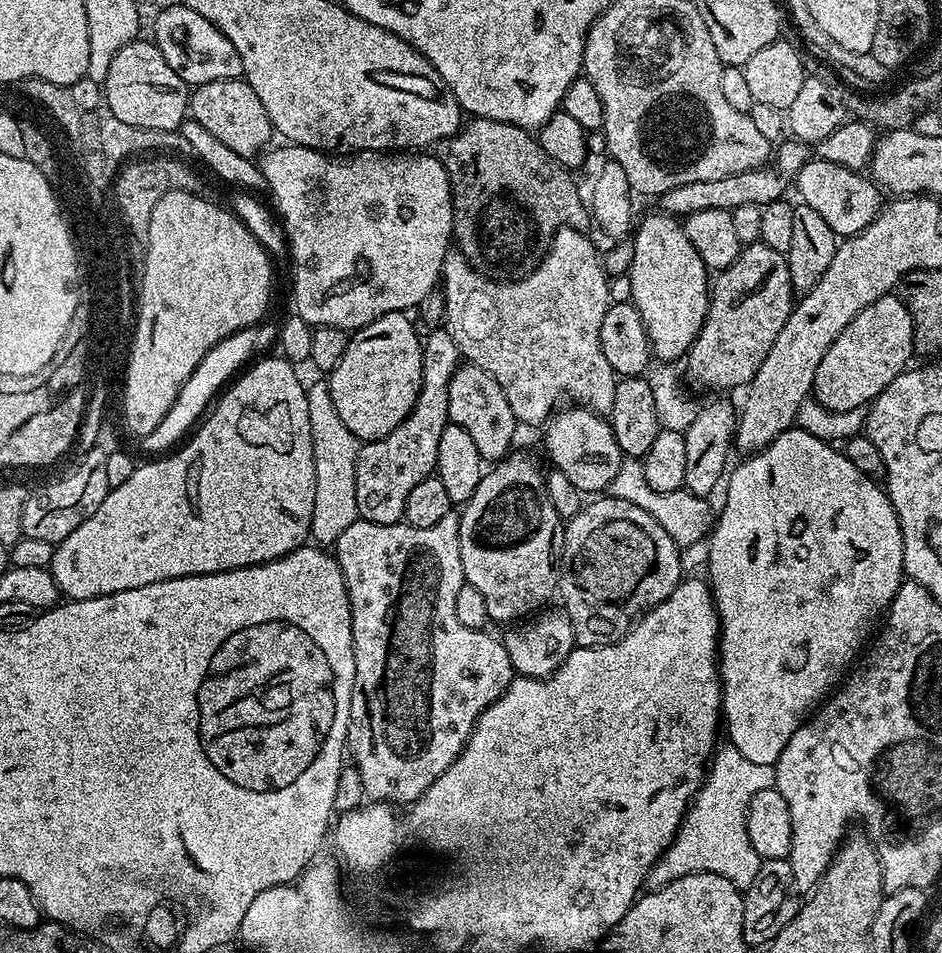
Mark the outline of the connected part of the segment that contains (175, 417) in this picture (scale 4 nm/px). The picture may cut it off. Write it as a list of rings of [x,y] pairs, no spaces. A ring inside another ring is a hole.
[[[264,322],[259,326],[243,328],[234,334],[230,334],[222,342],[218,342],[218,346],[214,346],[210,350],[210,354],[206,354],[206,358],[202,358],[202,362],[198,362],[194,374],[190,374],[190,378],[186,378],[186,382],[182,386],[178,398],[174,398],[174,406],[170,406],[170,410],[166,410],[166,418],[162,418],[162,422],[158,422],[158,426],[154,426],[154,430],[150,430],[150,434],[143,436],[142,444],[144,444],[145,450],[152,452],[148,454],[164,454],[169,450],[175,449],[177,445],[197,427],[198,421],[209,411],[213,401],[221,395],[225,385],[227,385],[253,357],[260,354],[255,354],[255,352],[260,352],[263,348],[270,347],[271,344],[273,347],[273,345],[277,343],[277,325],[275,323],[273,325],[268,323],[269,322]]]

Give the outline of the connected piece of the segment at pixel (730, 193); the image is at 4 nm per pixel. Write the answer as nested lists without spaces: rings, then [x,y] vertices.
[[[788,138],[775,149],[770,160],[770,166],[752,168],[742,174],[730,174],[730,178],[714,178],[714,182],[688,182],[659,197],[658,204],[661,204],[662,207],[660,208],[667,215],[677,218],[698,214],[698,210],[726,210],[731,212],[738,206],[754,206],[755,204],[763,206],[781,199],[787,188],[789,191],[798,170],[802,170],[802,166],[809,158],[809,145],[802,143],[801,140]]]

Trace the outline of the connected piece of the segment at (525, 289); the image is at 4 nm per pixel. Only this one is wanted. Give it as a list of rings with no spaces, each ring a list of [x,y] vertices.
[[[567,226],[559,228],[552,244],[544,254],[544,259],[531,272],[519,278],[509,279],[507,282],[497,282],[495,279],[485,276],[484,273],[477,272],[458,250],[449,251],[448,257],[444,260],[444,271],[442,273],[442,289],[444,288],[443,327],[447,328],[450,338],[454,338],[461,357],[467,363],[489,372],[494,378],[494,382],[498,382],[498,386],[502,386],[502,394],[506,394],[506,402],[510,402],[510,410],[514,410],[517,421],[521,425],[540,423],[540,425],[543,425],[557,411],[556,400],[572,400],[568,402],[581,408],[587,408],[588,411],[595,412],[597,416],[603,417],[607,417],[614,406],[614,390],[616,389],[618,373],[613,368],[609,353],[602,343],[602,333],[610,315],[610,301],[608,298],[610,276],[609,273],[604,271],[601,249],[596,249],[592,245],[591,238],[584,235],[588,234],[585,234],[579,228]]]

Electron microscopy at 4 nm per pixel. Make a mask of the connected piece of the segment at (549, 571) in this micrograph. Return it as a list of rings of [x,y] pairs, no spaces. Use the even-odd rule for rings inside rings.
[[[512,454],[489,467],[474,498],[462,505],[459,517],[464,579],[486,598],[489,621],[497,620],[503,626],[523,621],[557,595],[565,521],[552,505],[544,476],[534,461]]]

